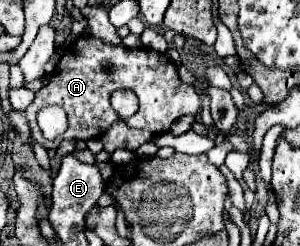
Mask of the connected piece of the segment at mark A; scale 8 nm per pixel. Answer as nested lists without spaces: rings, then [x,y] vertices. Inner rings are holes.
[[[79,36],[65,48],[47,86],[41,88],[35,100],[27,106],[27,120],[31,126],[33,138],[47,150],[49,148],[57,150],[61,140],[65,138],[91,140],[91,138],[103,136],[107,128],[111,128],[111,124],[119,120],[117,112],[111,108],[111,102],[109,102],[115,90],[131,90],[139,98],[139,110],[131,118],[127,118],[125,124],[129,128],[149,130],[155,136],[169,132],[171,124],[179,120],[181,116],[185,114],[195,116],[201,110],[201,98],[197,96],[191,84],[187,84],[187,88],[181,86],[177,68],[165,54],[155,52],[151,48],[129,50],[129,48],[123,48],[121,44],[119,46],[105,44],[93,36]],[[103,62],[107,62],[109,68],[103,68]],[[45,106],[61,106],[67,112],[69,128],[61,138],[55,138],[55,140],[43,138],[37,124],[37,112]]]

